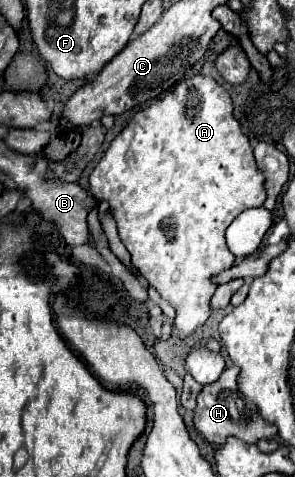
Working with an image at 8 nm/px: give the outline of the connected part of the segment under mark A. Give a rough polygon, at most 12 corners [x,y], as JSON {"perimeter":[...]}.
{"perimeter":[[212,77],[138,111],[94,167],[180,339],[266,199]]}

